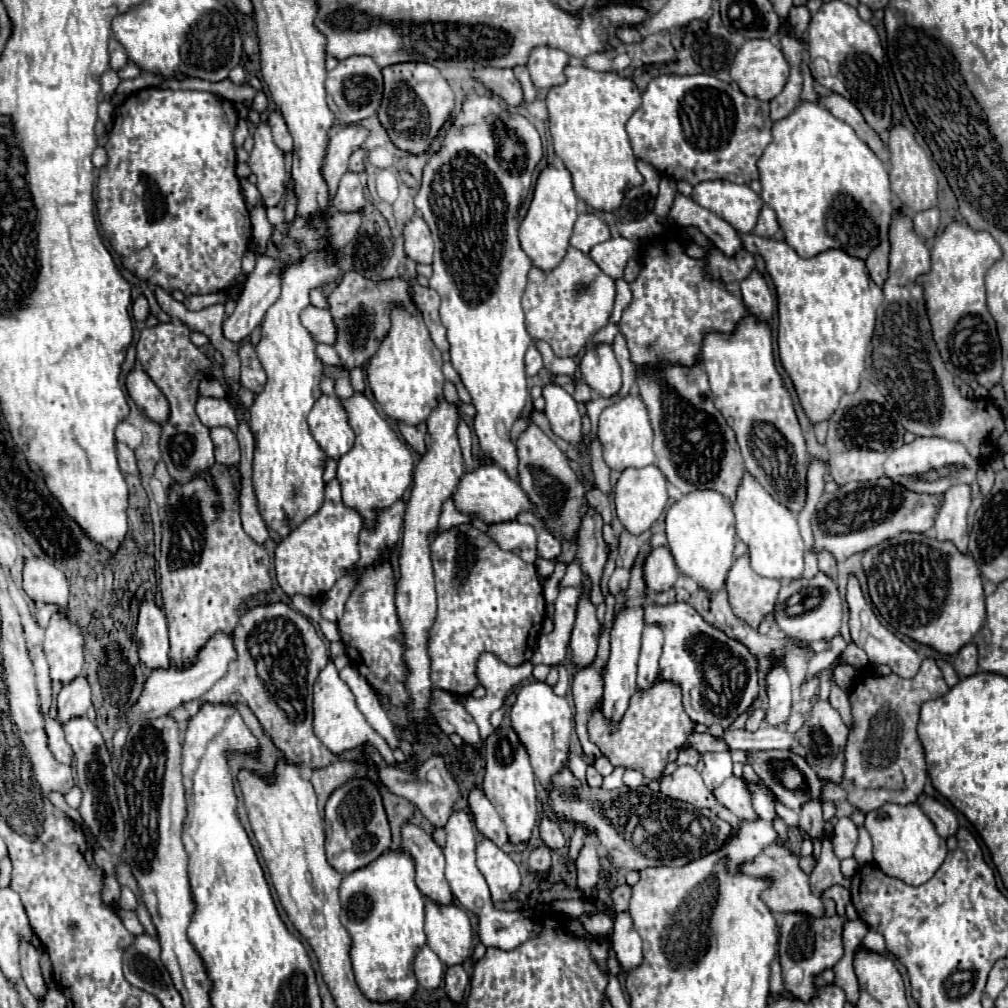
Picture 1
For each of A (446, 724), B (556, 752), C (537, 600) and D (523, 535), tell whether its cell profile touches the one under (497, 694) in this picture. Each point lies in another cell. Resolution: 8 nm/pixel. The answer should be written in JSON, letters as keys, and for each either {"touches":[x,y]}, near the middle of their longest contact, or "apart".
{"A":{"touches":[474,720]},"B":{"touches":[521,684]},"C":{"touches":[496,658]},"D":"apart"}

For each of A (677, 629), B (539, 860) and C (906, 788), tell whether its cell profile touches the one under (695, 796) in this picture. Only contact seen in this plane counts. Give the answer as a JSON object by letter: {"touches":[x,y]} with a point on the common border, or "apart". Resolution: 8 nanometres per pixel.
{"A":"apart","B":"apart","C":"apart"}

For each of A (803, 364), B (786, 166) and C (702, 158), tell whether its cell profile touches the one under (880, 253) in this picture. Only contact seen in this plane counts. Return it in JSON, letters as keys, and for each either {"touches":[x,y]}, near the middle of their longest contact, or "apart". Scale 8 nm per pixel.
{"A":{"touches":[870,276]},"B":{"touches":[874,247]},"C":"apart"}

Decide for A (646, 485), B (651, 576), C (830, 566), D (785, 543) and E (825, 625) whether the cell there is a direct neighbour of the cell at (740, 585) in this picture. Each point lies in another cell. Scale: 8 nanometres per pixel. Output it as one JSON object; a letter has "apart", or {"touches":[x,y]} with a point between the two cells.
{"A":"apart","B":"apart","C":"apart","D":{"touches":[759,574]},"E":{"touches":[777,594]}}

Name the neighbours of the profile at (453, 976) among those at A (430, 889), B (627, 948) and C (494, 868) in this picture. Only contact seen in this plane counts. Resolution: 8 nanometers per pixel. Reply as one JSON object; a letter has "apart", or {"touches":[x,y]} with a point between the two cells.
{"A":"apart","B":"apart","C":"apart"}

